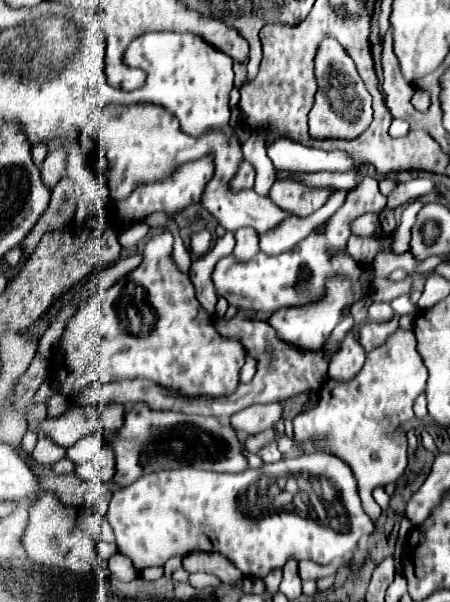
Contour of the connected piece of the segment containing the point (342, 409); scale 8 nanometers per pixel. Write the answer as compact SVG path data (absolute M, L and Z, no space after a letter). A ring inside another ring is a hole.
M398 328L387 338L385 344L366 354L366 364L352 382L340 384L340 382L328 380L319 391L320 400L316 408L300 416L300 420L294 418L294 438L296 440L308 440L316 434L322 434L326 436L326 442L322 442L322 448L326 444L338 458L342 458L352 468L356 482L358 482L358 492L362 494L362 508L372 520L380 516L380 506L374 502L372 490L376 486L396 482L406 470L408 442L406 442L406 434L400 432L398 426L414 418L412 404L424 392L426 378L428 378L428 372L426 372L426 366L422 364L422 356L416 350L413 330Z

